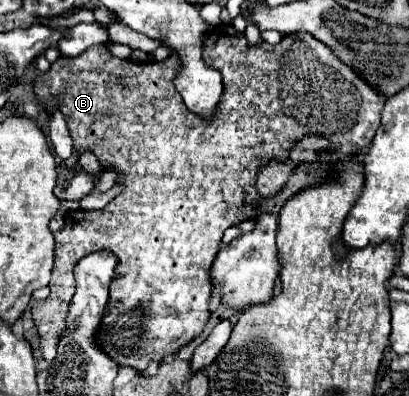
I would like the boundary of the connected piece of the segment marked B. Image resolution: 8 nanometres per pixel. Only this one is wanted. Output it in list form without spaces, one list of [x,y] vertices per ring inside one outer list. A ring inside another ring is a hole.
[[[217,25],[211,29],[207,41],[205,41],[205,47],[203,47],[203,57],[205,57],[205,63],[211,65],[213,69],[219,69],[223,79],[225,79],[225,91],[223,91],[223,97],[221,97],[221,103],[217,107],[217,115],[211,119],[211,121],[203,121],[199,119],[199,115],[193,115],[191,111],[187,111],[187,107],[183,105],[175,85],[173,85],[173,77],[175,73],[179,71],[179,61],[175,57],[167,57],[165,61],[145,61],[145,63],[133,63],[131,59],[117,59],[113,55],[107,53],[107,47],[105,45],[95,45],[95,47],[89,47],[87,51],[83,51],[81,55],[77,57],[59,57],[51,69],[47,73],[41,73],[37,79],[35,79],[35,85],[33,85],[33,91],[37,95],[37,101],[48,109],[58,107],[62,112],[65,121],[67,121],[67,127],[71,131],[71,137],[73,137],[73,147],[83,153],[83,151],[93,151],[95,157],[99,159],[101,167],[103,169],[113,169],[117,175],[123,175],[123,193],[117,195],[115,199],[111,199],[103,209],[99,211],[69,211],[65,213],[65,225],[61,231],[53,233],[55,237],[55,265],[53,265],[53,275],[51,275],[51,283],[49,283],[49,289],[51,289],[51,295],[43,301],[33,301],[31,307],[33,307],[33,321],[39,329],[39,339],[41,339],[41,353],[43,357],[49,361],[55,359],[55,351],[57,351],[57,343],[59,343],[59,337],[63,335],[63,329],[65,329],[65,319],[67,319],[67,305],[75,293],[75,279],[73,279],[73,267],[77,265],[77,261],[85,255],[100,251],[107,250],[111,253],[115,253],[117,257],[117,275],[115,275],[115,281],[111,283],[111,289],[109,289],[109,305],[105,309],[107,315],[103,315],[101,319],[101,327],[99,327],[99,337],[95,337],[95,341],[99,341],[99,347],[105,349],[105,353],[119,365],[127,365],[127,367],[133,367],[137,369],[139,373],[143,373],[147,369],[147,365],[151,361],[163,361],[163,357],[167,355],[173,355],[177,353],[183,345],[191,343],[205,327],[207,319],[209,319],[209,299],[211,299],[211,291],[213,291],[213,285],[211,285],[211,279],[209,279],[209,269],[215,261],[215,255],[219,251],[219,243],[223,239],[223,233],[225,229],[241,223],[241,221],[249,221],[251,217],[257,217],[261,213],[273,213],[275,217],[279,215],[281,207],[287,203],[287,199],[295,193],[295,191],[301,191],[305,187],[309,187],[311,183],[311,177],[307,173],[295,173],[291,177],[291,181],[287,183],[287,187],[277,193],[275,197],[271,199],[263,199],[259,195],[259,191],[255,189],[255,181],[257,181],[257,171],[259,167],[265,167],[267,163],[271,161],[287,161],[289,157],[289,151],[293,149],[293,145],[309,135],[309,133],[317,133],[325,139],[329,139],[335,147],[337,147],[337,155],[339,159],[353,159],[357,155],[363,155],[367,153],[373,137],[375,137],[375,131],[379,129],[381,125],[381,111],[383,111],[383,105],[385,105],[385,97],[381,93],[375,93],[375,89],[371,89],[371,85],[367,85],[349,65],[345,65],[343,61],[339,61],[339,57],[321,41],[317,41],[313,35],[309,33],[293,33],[293,35],[287,35],[281,43],[277,45],[269,45],[269,43],[261,43],[259,47],[251,47],[245,39],[243,33],[237,33],[233,29],[233,25]]]

